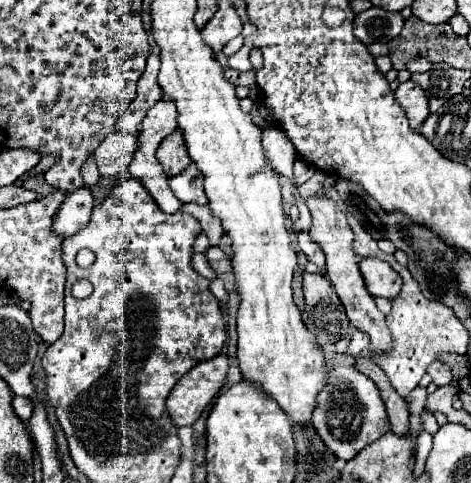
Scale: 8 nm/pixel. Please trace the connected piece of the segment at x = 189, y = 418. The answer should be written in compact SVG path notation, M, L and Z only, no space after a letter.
M219 354L199 362L179 384L175 384L167 400L167 410L177 426L191 426L203 414L225 384L227 368L227 356Z

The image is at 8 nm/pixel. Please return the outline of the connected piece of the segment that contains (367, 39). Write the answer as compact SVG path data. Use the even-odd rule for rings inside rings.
M369 8L355 16L355 36L363 44L391 42L399 36L403 28L403 18L399 12L387 12L383 8Z

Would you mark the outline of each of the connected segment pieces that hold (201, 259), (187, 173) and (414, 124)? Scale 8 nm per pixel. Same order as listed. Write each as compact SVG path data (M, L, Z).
M195 254L195 256L193 256L193 268L195 268L201 276L205 276L205 278L209 278L209 280L217 278L217 272L209 266L205 254Z
M191 162L181 174L169 178L169 186L175 192L175 196L181 202L195 202L195 204L207 204L207 196L203 192L203 176Z
M413 80L401 82L399 88L395 90L395 98L405 108L407 118L409 118L409 126L413 130L417 130L425 122L425 118L429 116L429 104L427 104L427 96L425 96L423 88Z

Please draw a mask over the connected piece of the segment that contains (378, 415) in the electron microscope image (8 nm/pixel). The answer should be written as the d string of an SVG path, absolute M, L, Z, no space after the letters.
M335 366L327 378L327 388L319 394L313 426L327 448L343 460L351 460L363 448L389 432L389 416L375 384L353 366Z

